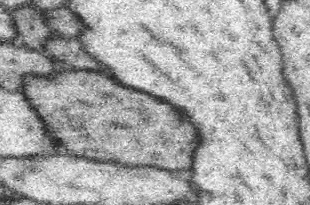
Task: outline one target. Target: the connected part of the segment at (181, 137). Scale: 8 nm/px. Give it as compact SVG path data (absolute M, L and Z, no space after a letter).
M73 69L45 76L24 73L19 76L19 90L43 123L47 138L55 140L73 156L131 166L155 166L163 170L183 170L191 164L195 128L191 128L191 124L169 104L153 96L143 96L141 92L131 92L131 88L123 88L99 72Z

